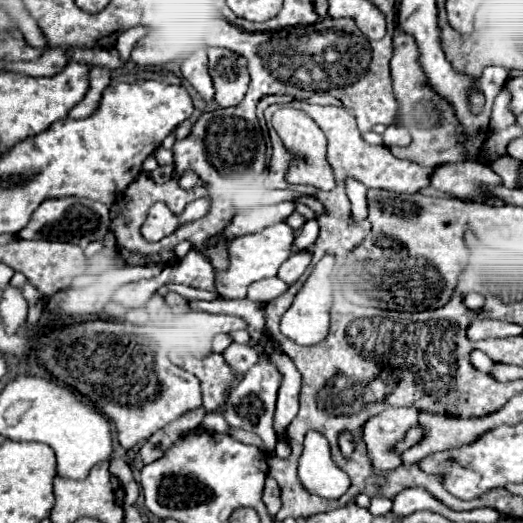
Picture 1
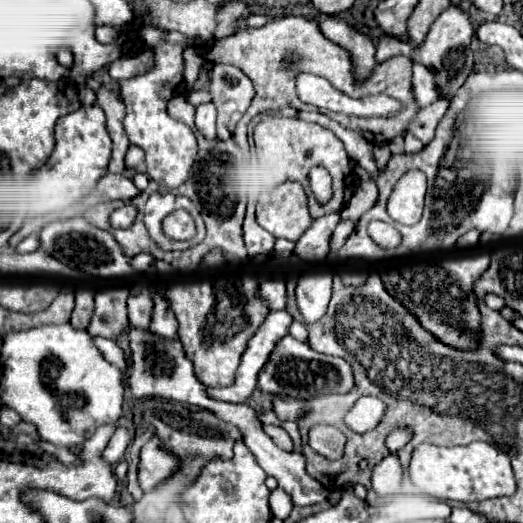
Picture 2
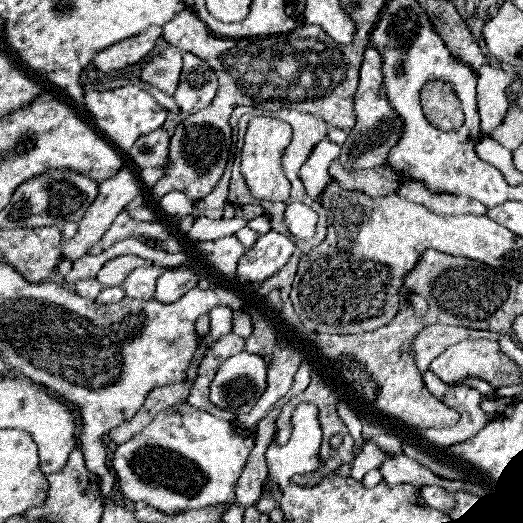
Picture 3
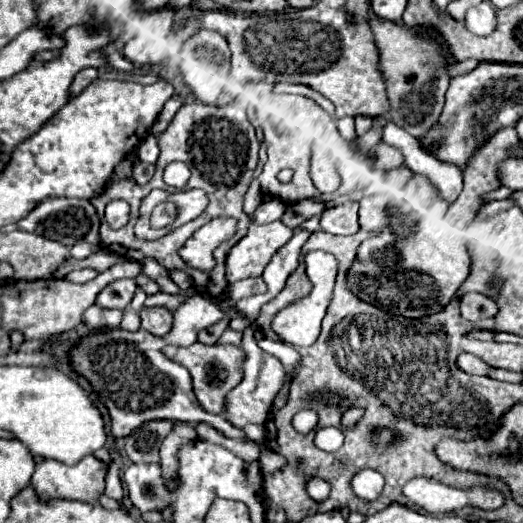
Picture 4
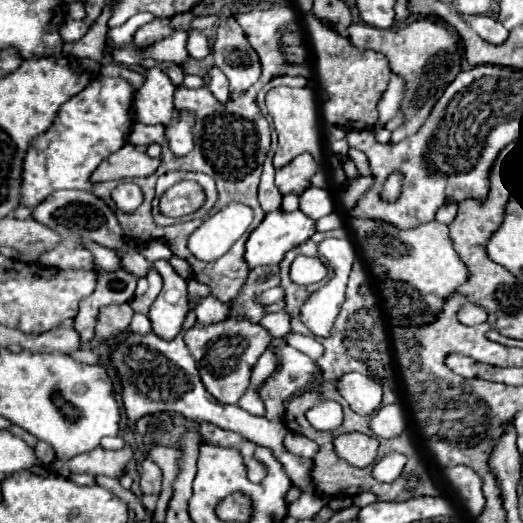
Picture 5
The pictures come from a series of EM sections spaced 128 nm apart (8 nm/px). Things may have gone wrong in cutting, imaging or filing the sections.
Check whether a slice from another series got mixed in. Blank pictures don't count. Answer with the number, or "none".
none

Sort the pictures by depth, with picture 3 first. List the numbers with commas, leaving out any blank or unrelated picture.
3, 1, 4, 5, 2

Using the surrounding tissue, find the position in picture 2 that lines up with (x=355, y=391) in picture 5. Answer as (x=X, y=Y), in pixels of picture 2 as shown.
(x=333, y=382)

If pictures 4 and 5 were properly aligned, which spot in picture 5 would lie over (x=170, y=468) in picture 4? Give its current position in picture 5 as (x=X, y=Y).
(x=174, y=459)

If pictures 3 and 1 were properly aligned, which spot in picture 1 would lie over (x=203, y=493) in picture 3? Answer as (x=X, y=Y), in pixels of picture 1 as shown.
(x=220, y=509)

